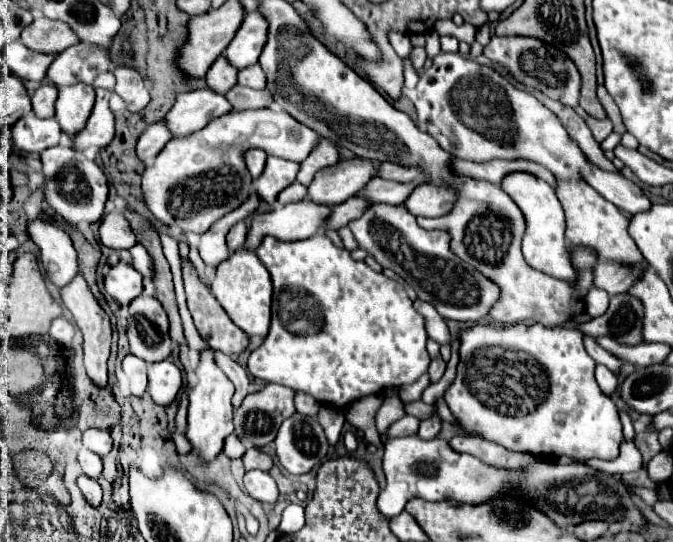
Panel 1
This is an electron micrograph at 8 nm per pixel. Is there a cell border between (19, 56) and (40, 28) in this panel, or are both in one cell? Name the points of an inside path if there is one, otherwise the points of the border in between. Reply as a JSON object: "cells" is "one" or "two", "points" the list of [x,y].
{"cells":"two","points":[[20,41],[21,43],[23,43],[25,47],[27,47],[28,50],[34,51],[37,55],[55,55]]}

